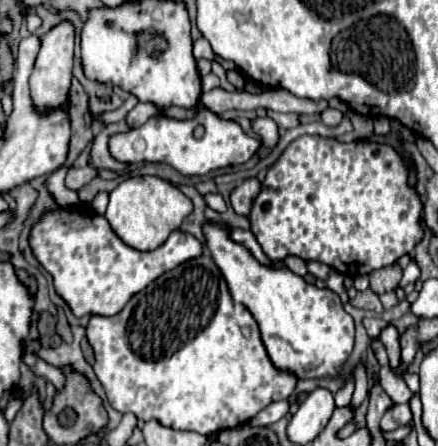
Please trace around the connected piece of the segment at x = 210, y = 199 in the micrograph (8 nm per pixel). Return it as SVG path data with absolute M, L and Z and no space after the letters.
M209 193L204 197L206 204L215 211L222 213L226 211L227 206L220 194Z

